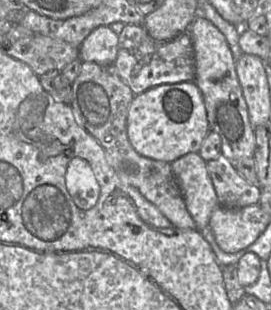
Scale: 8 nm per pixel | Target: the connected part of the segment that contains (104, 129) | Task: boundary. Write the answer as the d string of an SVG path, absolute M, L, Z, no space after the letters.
M83 62L78 76L71 84L68 104L71 106L77 125L92 135L102 146L109 165L123 182L137 188L174 226L195 229L196 225L186 208L171 164L141 156L129 142L127 116L134 97L135 94L119 77L113 64Z

